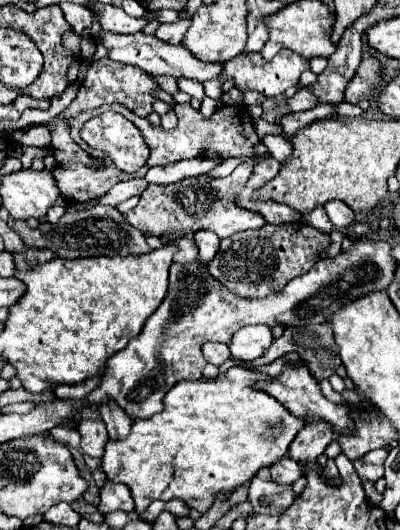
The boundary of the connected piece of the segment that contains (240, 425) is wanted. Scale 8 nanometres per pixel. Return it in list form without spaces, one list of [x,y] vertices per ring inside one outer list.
[[[253,377],[249,385],[241,385],[231,379],[199,379],[199,381],[179,381],[163,397],[165,411],[153,415],[151,419],[135,419],[131,433],[121,441],[107,441],[105,453],[101,457],[101,471],[109,481],[121,481],[131,489],[135,511],[143,513],[147,505],[155,499],[171,501],[181,499],[187,507],[205,513],[215,495],[221,491],[233,491],[243,483],[249,483],[261,467],[271,467],[289,449],[289,443],[303,427],[303,421],[291,415],[277,399],[265,391],[253,389]]]

